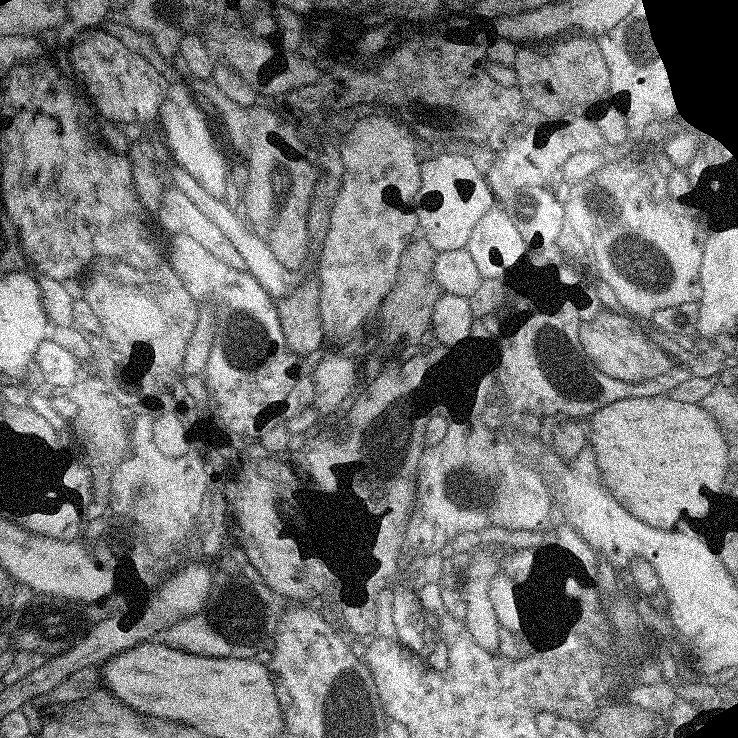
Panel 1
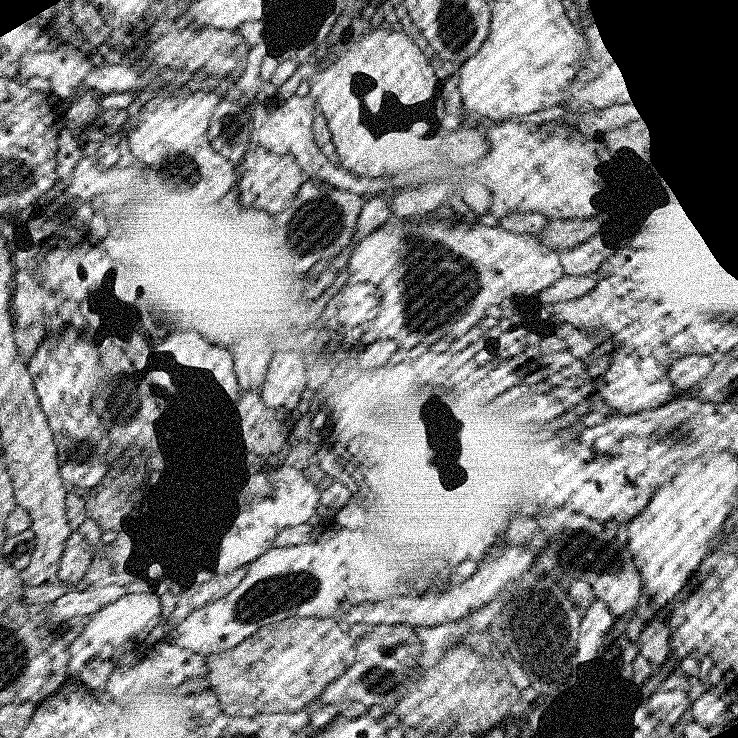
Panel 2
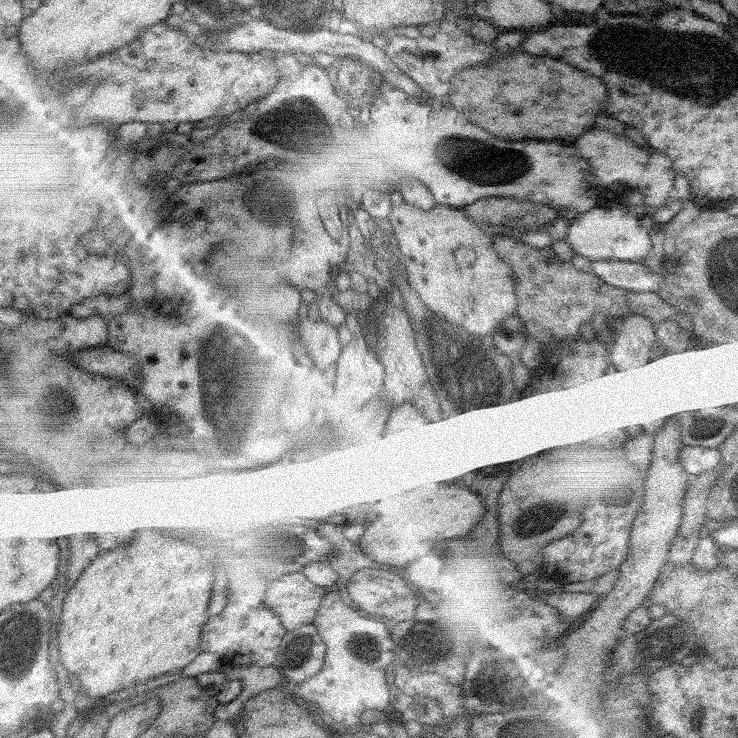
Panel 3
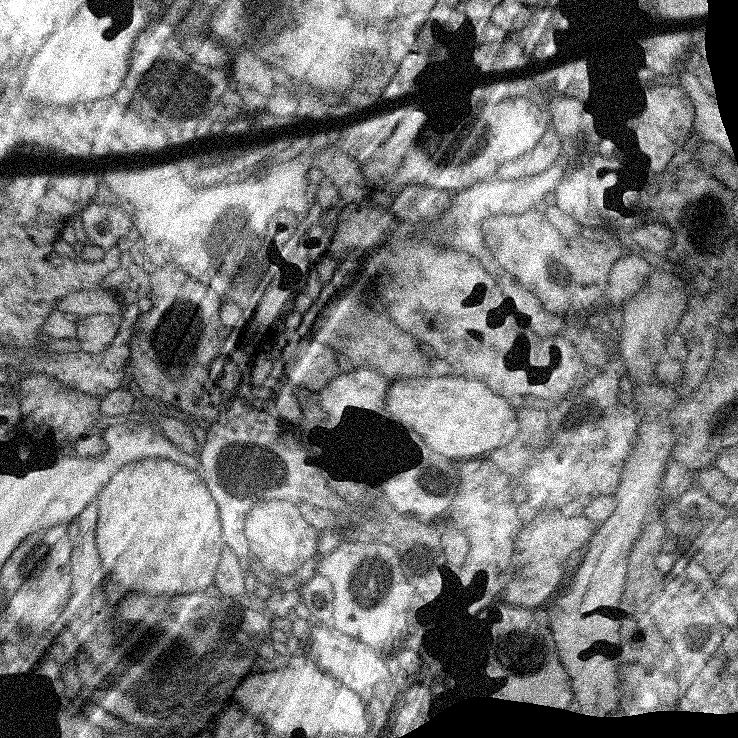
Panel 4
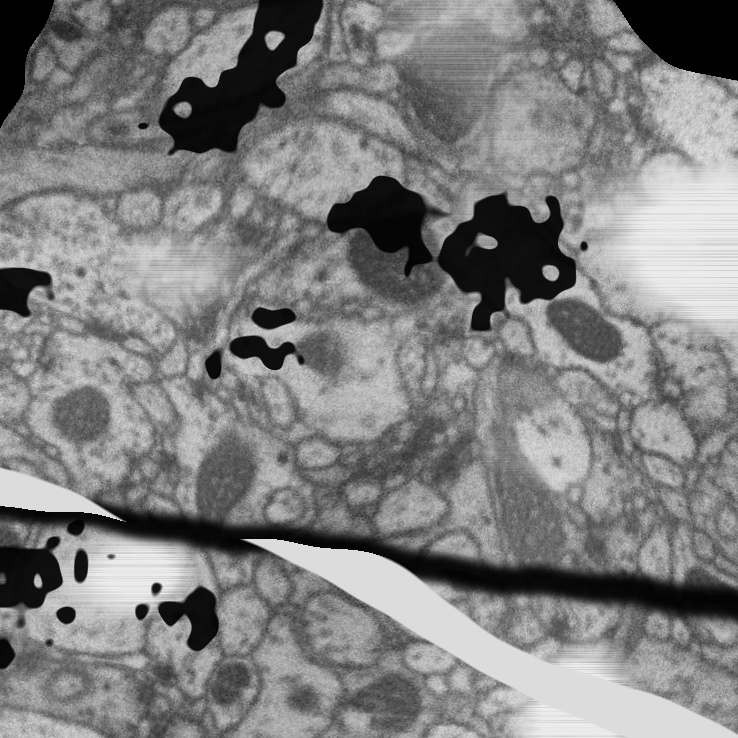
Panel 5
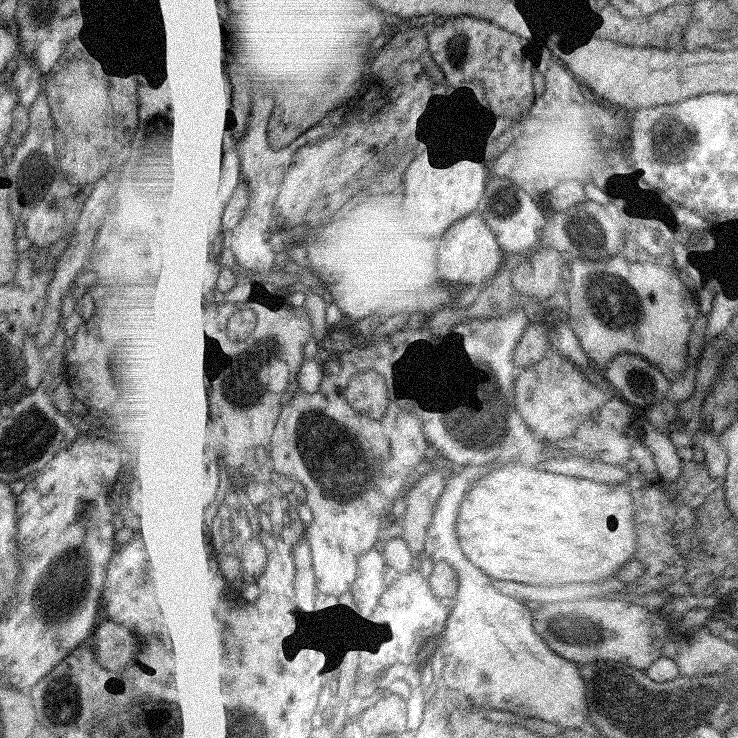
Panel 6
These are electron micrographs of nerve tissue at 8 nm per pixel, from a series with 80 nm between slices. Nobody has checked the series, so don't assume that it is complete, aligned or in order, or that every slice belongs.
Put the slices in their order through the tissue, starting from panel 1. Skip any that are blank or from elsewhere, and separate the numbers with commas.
1, 4, 6, 2, 3, 5

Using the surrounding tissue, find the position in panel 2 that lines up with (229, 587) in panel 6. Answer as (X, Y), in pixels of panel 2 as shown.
(611, 358)

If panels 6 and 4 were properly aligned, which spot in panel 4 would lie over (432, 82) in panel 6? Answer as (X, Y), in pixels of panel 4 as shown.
(555, 389)

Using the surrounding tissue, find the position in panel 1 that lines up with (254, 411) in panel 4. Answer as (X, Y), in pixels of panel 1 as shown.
(508, 362)

